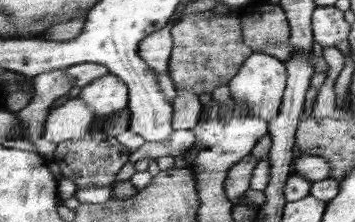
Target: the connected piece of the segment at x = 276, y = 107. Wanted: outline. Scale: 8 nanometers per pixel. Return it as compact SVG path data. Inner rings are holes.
M253 53L240 73L230 82L230 96L232 99L248 105L251 116L256 116L267 121L274 120L279 114L287 90L288 80L287 64L261 53Z

